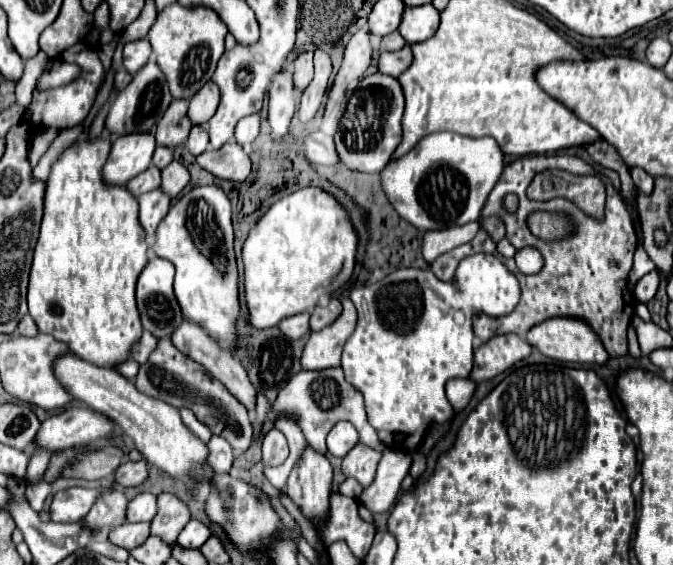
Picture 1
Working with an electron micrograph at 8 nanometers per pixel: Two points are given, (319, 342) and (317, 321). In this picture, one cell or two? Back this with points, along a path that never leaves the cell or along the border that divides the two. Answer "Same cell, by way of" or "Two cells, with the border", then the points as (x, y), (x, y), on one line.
Two cells, with the border (310, 333), (321, 331), (324, 327), (329, 327), (340, 317), (343, 311), (340, 297)

